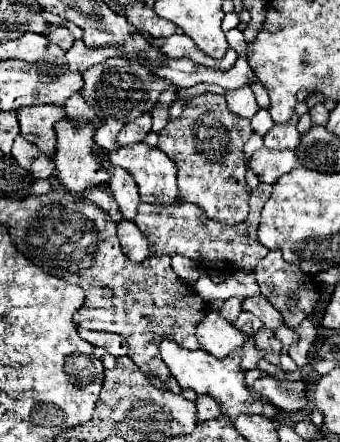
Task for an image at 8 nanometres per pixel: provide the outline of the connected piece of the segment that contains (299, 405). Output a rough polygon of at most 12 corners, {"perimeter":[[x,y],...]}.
{"perimeter":[[263,375],[251,385],[283,411],[307,407],[303,381]]}

